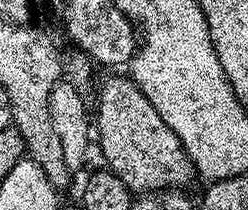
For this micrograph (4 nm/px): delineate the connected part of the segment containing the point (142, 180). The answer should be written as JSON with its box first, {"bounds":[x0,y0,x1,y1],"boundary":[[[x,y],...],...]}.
{"bounds":[96,76,196,194],"boundary":[[[129,76],[106,77],[98,89],[98,123],[96,119],[96,145],[102,148],[105,168],[118,176],[135,194],[152,193],[155,189],[182,189],[196,174],[192,159],[182,149],[180,139],[160,119],[160,111],[148,103],[144,91]]]}

